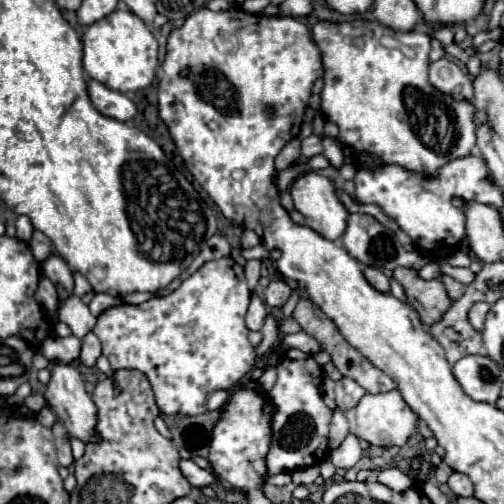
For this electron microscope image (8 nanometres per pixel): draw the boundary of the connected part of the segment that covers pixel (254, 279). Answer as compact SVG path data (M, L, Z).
M251 259L245 263L245 277L247 277L247 285L253 291L259 283L259 271L261 271L261 261L259 259Z

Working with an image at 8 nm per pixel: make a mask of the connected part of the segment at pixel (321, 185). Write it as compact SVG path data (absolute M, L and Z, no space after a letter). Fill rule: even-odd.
M319 173L299 175L289 189L295 209L305 217L305 225L335 241L347 227L349 211L337 199L333 183Z

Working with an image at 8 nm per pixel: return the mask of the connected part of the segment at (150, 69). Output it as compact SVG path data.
M115 9L83 33L83 69L87 75L115 91L137 91L149 87L159 65L157 39L149 27L131 11Z

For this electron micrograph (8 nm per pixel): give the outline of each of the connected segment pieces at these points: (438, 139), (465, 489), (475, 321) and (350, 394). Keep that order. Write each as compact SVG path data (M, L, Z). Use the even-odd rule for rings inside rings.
M365 19L343 21L343 23L317 21L317 23L313 25L311 33L313 33L315 45L317 45L319 51L321 51L321 61L323 61L323 69L325 69L325 73L323 73L325 85L323 85L323 91L321 91L321 113L323 113L323 117L325 117L327 121L331 121L331 123L335 123L335 125L339 127L339 137L337 137L337 141L339 141L341 145L355 147L357 151L367 151L367 153L375 155L375 157L377 157L381 163L385 163L385 165L399 165L399 167L403 167L403 169L407 169L407 171L413 171L413 173L417 173L417 175L421 175L421 177L425 177L425 179L437 175L437 171L439 171L445 163L471 155L471 151L473 151L473 147L475 147L475 141L477 141L477 135L475 135L475 131L477 131L477 123L475 123L475 119L477 119L477 109L475 109L475 105L473 105L471 101L467 101L467 99L455 99L453 95L445 95L445 93L441 93L439 89L435 89L435 87L429 83L429 79L427 79L427 65L429 65L429 51L431 51L431 39L429 39L429 35L415 33L415 31L411 31L411 33L397 33L397 31L391 31L391 29L383 27L383 25L377 23L377 21L365 21ZM383 37L389 37L389 45L383 45L383 43L381 43Z
M453 471L451 477L449 477L449 481L447 481L447 485L451 487L451 491L453 491L455 495L473 497L473 483L471 483L471 479L469 479L467 475L463 475L463 473Z
M481 301L481 303L475 303L473 307L471 307L471 311L469 311L469 321L471 321L471 325L475 325L475 329L483 329L483 323L485 323L485 315L487 315L487 311L489 311L489 303L485 303L485 301Z
M343 377L343 379L337 381L337 385L335 385L335 401L337 401L337 407L343 409L343 411L345 411L345 409L353 409L365 393L367 393L367 391L365 391L359 383L355 383L353 379Z

